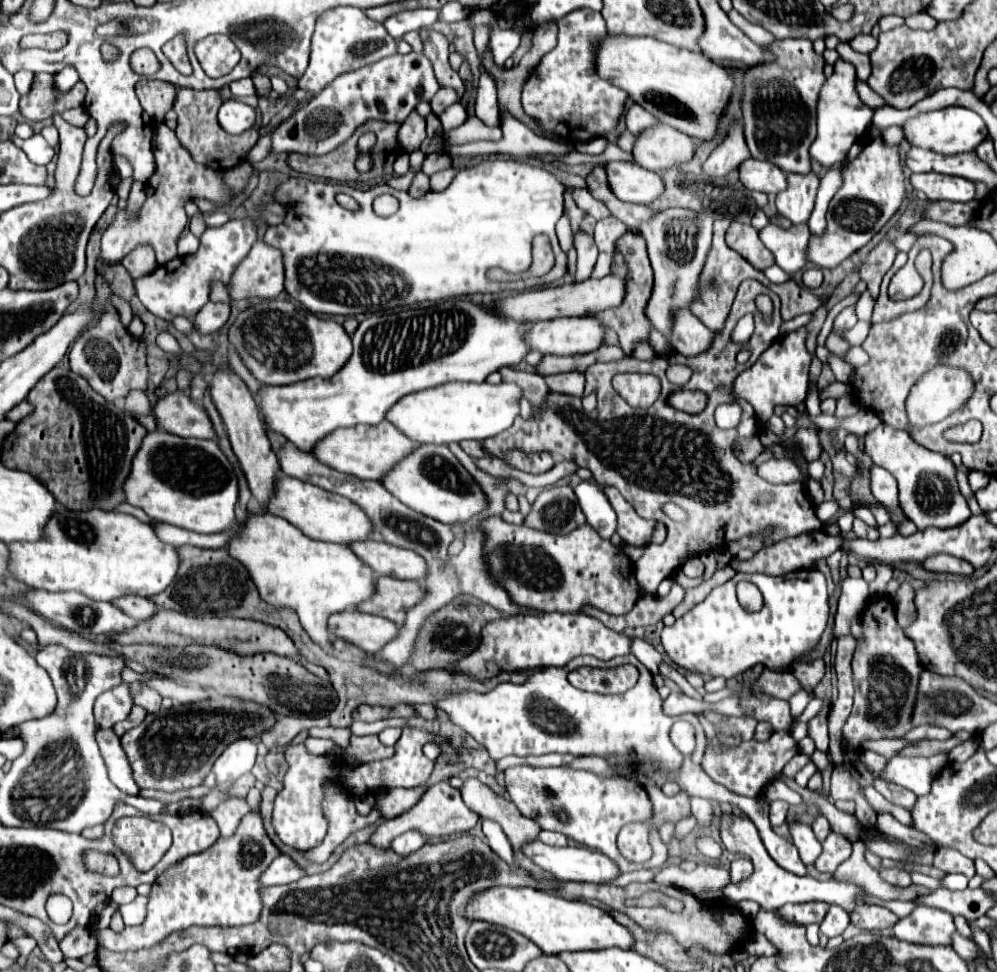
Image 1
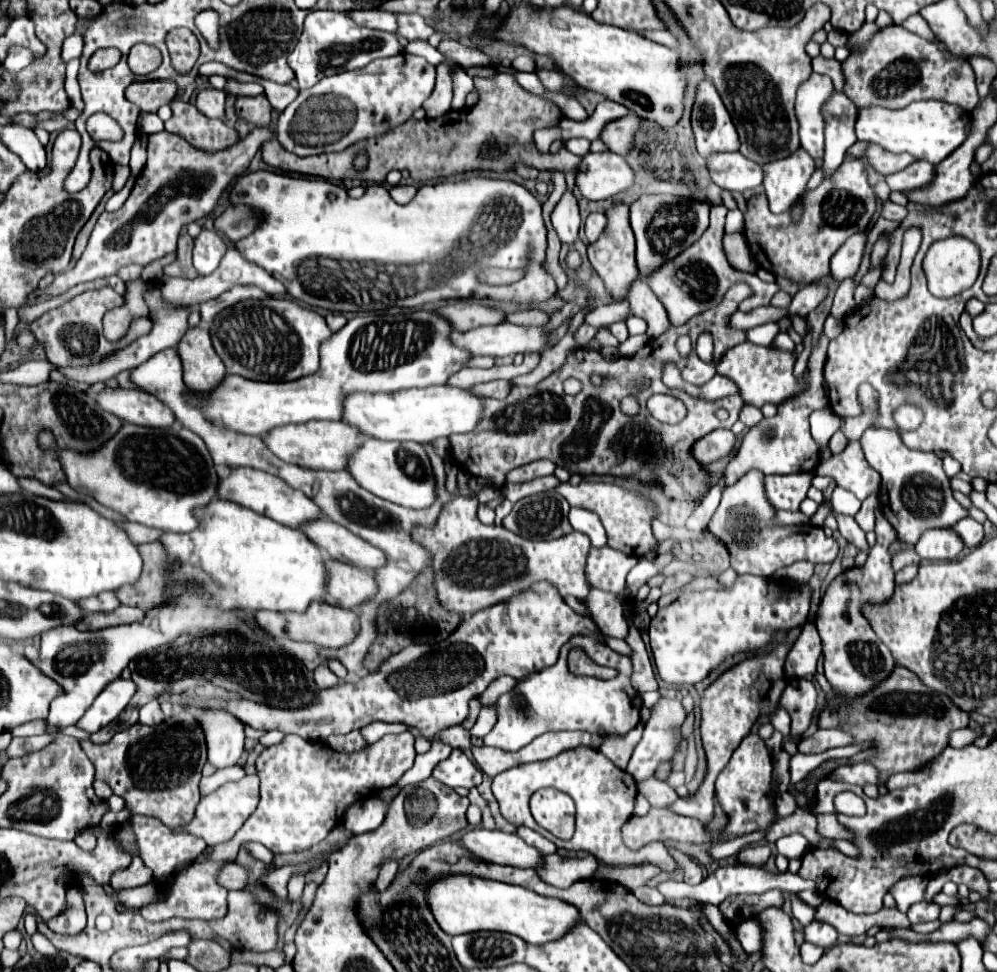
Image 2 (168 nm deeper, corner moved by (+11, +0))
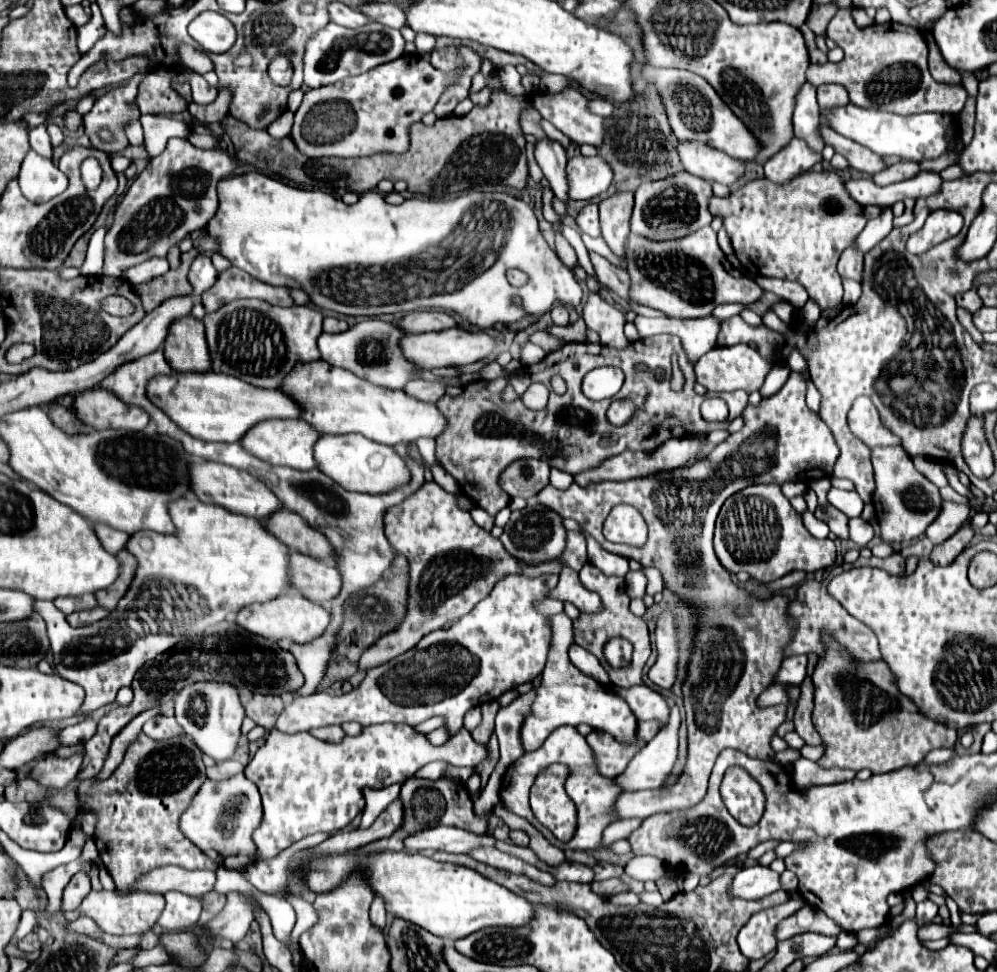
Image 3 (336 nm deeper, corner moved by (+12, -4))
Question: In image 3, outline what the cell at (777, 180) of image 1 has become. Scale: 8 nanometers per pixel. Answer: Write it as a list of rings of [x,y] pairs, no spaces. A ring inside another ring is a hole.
[[[678,142],[676,152],[688,172],[710,182],[730,186],[744,174],[744,162],[730,158],[722,150],[712,150],[704,142]]]

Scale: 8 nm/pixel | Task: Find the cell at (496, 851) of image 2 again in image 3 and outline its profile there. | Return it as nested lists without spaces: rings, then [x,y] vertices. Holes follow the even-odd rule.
[[[436,826],[428,830],[420,830],[418,834],[410,834],[404,842],[406,852],[422,852],[422,850],[444,850],[454,854],[468,854],[476,846],[494,846],[494,836],[478,836],[474,832],[450,826]]]

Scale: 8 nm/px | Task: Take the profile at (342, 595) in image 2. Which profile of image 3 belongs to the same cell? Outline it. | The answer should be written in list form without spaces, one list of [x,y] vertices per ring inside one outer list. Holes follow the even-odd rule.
[[[290,552],[290,582],[304,598],[322,606],[332,600],[342,586],[340,572],[334,566],[294,552]]]

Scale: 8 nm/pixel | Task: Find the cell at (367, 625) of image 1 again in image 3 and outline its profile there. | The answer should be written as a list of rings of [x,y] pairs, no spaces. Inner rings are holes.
[[[288,592],[288,594],[282,594],[282,596],[278,596],[270,602],[264,602],[264,604],[244,606],[238,612],[236,622],[244,630],[248,630],[252,634],[258,634],[258,636],[264,636],[268,640],[288,638],[292,642],[308,642],[312,638],[318,638],[326,630],[328,610],[310,602],[310,600],[306,600],[306,598],[302,598],[302,594],[298,594],[298,592]]]

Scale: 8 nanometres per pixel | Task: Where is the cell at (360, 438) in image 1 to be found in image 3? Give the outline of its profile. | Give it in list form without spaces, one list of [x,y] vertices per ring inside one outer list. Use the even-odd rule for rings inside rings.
[[[274,420],[274,422],[258,422],[258,426],[254,426],[254,430],[250,430],[250,434],[246,434],[246,438],[242,438],[240,446],[250,452],[252,456],[270,462],[272,466],[290,466],[296,470],[312,470],[316,468],[314,462],[314,442],[318,440],[318,432],[306,424],[304,420]]]

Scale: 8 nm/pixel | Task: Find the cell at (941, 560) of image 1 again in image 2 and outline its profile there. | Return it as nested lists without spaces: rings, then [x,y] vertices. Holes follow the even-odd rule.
[[[927,530],[915,544],[915,552],[923,560],[957,560],[963,550],[959,536],[949,530]]]

